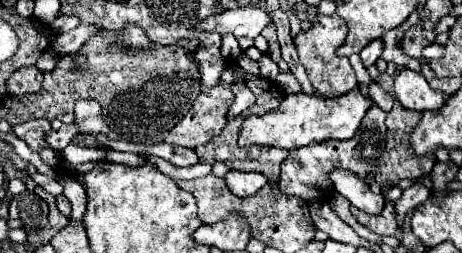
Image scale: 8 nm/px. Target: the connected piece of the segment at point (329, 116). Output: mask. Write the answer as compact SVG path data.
M351 89L351 93L327 99L321 95L305 95L295 93L287 95L281 105L265 115L249 115L239 131L239 145L265 145L265 147L279 147L279 149L295 149L309 143L323 143L327 139L351 139L355 129L359 127L365 111L367 111L369 97L363 97L359 89Z

